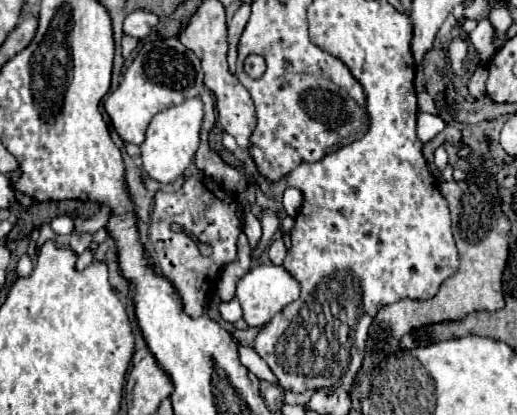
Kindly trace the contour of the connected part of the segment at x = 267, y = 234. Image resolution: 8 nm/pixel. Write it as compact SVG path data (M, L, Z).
M263 208L259 220L261 220L261 226L263 226L263 236L261 236L259 248L253 252L253 256L259 256L259 254L263 252L263 248L271 242L273 234L279 230L279 214L277 214L277 212L273 212L273 210L269 210L269 208Z

